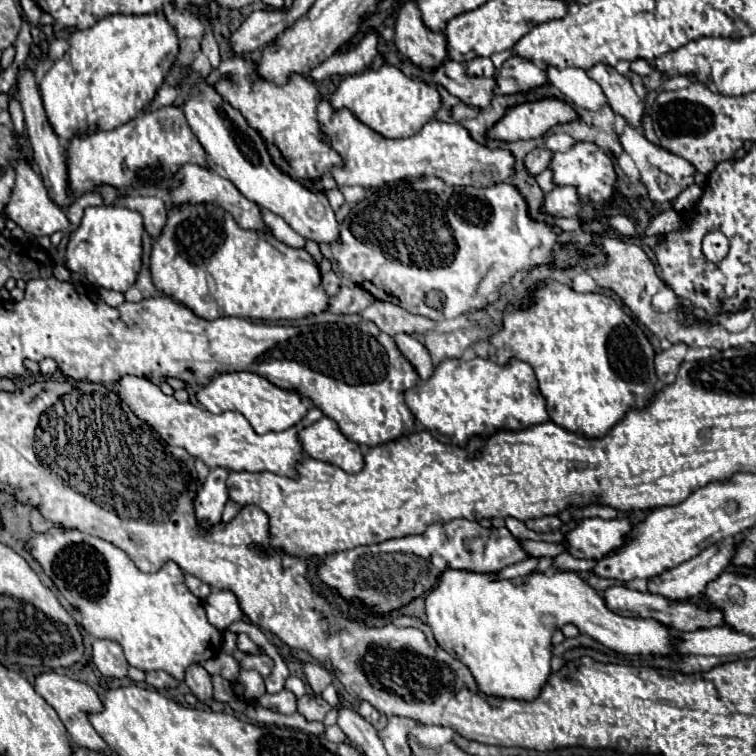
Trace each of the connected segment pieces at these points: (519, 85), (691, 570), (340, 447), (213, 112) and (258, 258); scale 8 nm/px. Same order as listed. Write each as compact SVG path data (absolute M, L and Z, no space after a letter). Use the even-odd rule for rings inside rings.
M511 56L495 74L495 94L515 94L525 92L529 88L541 86L547 82L545 70L541 70L531 60L523 60L519 56Z
M735 544L709 546L695 558L659 574L657 580L649 584L649 592L661 594L669 600L689 600L699 596L729 564L733 552Z
M327 416L303 428L299 432L299 438L303 442L305 454L315 460L337 464L345 472L361 472L361 468L365 466L363 448L343 436L337 422Z
M187 72L191 78L191 92L193 98L183 104L185 118L189 126L193 128L195 136L199 138L201 146L209 154L211 162L225 170L227 178L237 186L237 190L259 204L261 208L267 208L275 214L279 214L297 234L303 238L319 242L335 242L339 238L339 228L335 214L329 206L329 200L325 194L313 194L289 176L285 176L269 158L267 148L261 140L261 136L249 128L249 124L243 120L243 116L231 108L227 102L221 100L221 96L205 84L203 76L197 72Z
M167 204L167 224L151 248L151 280L159 292L185 304L205 320L217 320L221 314L251 320L305 318L327 310L329 302L325 290L317 288L321 282L319 268L305 248L291 248L261 230L237 226L233 216L217 204Z

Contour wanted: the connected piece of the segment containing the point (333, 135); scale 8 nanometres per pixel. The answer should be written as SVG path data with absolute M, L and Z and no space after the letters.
M321 98L317 106L317 118L321 130L331 148L335 148L343 158L343 168L333 168L333 178L339 186L365 186L375 188L387 182L397 182L405 178L437 176L449 186L493 186L497 182L509 180L513 174L515 158L507 150L489 150L477 144L469 132L459 124L447 124L431 120L423 130L409 138L385 138L373 132L369 126L361 124L353 112L347 108L335 110L329 98Z

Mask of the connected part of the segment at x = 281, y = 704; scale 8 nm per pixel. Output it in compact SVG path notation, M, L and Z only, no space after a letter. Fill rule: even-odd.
M281 690L277 694L263 694L261 698L257 698L257 704L281 714L293 714L297 710L297 698L289 690Z

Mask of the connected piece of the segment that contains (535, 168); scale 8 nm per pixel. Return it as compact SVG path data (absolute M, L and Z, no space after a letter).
M535 148L535 150L531 150L531 152L525 156L523 166L525 166L525 170L527 170L529 176L537 176L537 174L541 174L541 172L549 166L549 162L551 162L551 152Z

